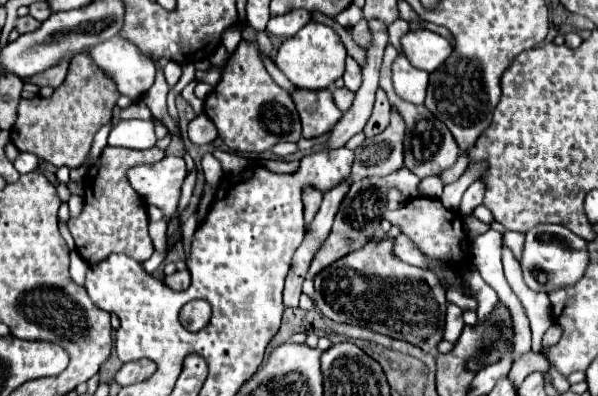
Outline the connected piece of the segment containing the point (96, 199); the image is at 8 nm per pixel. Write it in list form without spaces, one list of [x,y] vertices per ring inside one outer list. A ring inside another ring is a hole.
[[[106,145],[102,155],[84,175],[84,209],[78,217],[68,221],[68,229],[76,241],[76,251],[80,257],[94,265],[106,259],[110,253],[124,253],[138,263],[144,263],[154,253],[150,235],[148,235],[148,213],[146,203],[138,197],[138,193],[126,181],[126,171],[140,163],[156,163],[164,159],[166,153],[158,147],[150,147],[144,151],[110,147]]]

